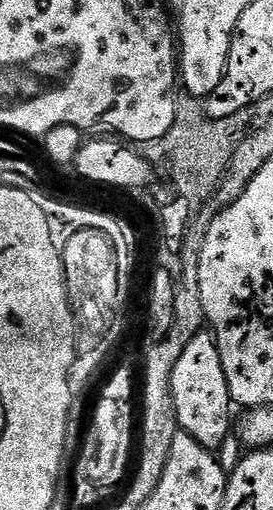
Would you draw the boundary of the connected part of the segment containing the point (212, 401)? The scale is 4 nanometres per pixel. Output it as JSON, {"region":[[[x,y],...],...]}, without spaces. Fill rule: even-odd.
{"region":[[[200,330],[184,347],[180,360],[176,362],[172,370],[172,396],[174,397],[174,409],[176,410],[176,422],[179,430],[194,437],[194,441],[198,441],[198,445],[202,445],[213,453],[219,452],[220,448],[229,442],[228,434],[232,431],[234,404],[230,389],[226,385],[226,373],[222,369],[222,357],[216,344],[216,337],[211,330]]]}

